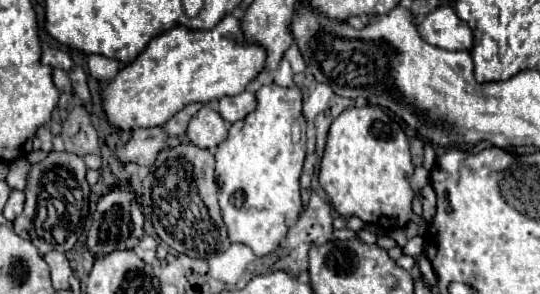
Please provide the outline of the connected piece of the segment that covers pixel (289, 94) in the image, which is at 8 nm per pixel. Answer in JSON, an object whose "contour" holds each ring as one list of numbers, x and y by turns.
{"contour":[[275,83,263,85,257,93,257,107,243,121,237,121,229,127,225,141,217,145,217,187,219,187,219,205,223,211,223,221,227,225,229,237,233,243,243,243,253,249,255,255,271,253,287,233,285,223,297,219,301,213,299,197,299,177,305,161,305,129,307,121,301,111,301,89,299,87,279,87]]}

